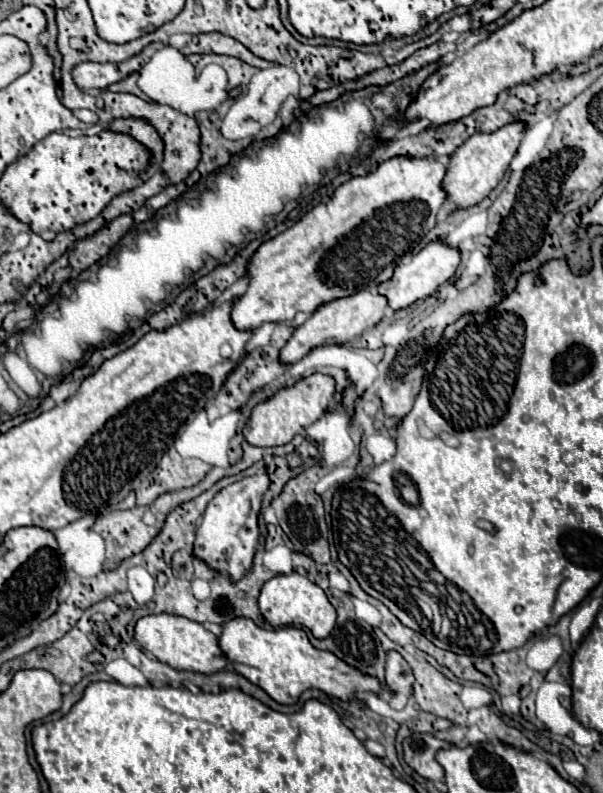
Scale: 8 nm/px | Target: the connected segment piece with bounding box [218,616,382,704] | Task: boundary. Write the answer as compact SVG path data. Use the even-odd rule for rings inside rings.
M238 616L222 624L218 644L238 674L260 686L272 700L280 704L296 704L300 694L308 688L324 690L328 696L336 696L340 700L350 700L360 690L372 694L382 692L382 686L376 678L366 678L364 674L358 674L358 670L346 666L346 662L340 658L334 658L334 654L316 650L308 642L306 632L296 626L266 630L256 626L250 618Z

